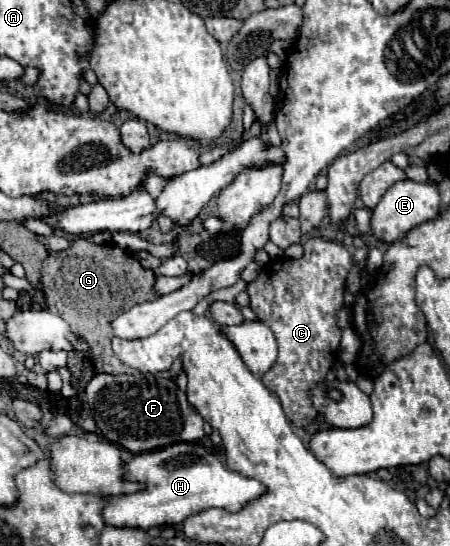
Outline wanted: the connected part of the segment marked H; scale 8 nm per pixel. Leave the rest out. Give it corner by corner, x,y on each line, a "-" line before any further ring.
186,442
136,454
132,460
126,462
126,476
130,480
146,482
148,488
136,494
108,498
102,516
104,522
110,526
128,526
142,530
148,530
158,524
176,526
184,518
208,508
226,508
230,512
236,512
246,502
266,492
266,488
258,480
244,478
228,470
214,454
206,452
202,444

